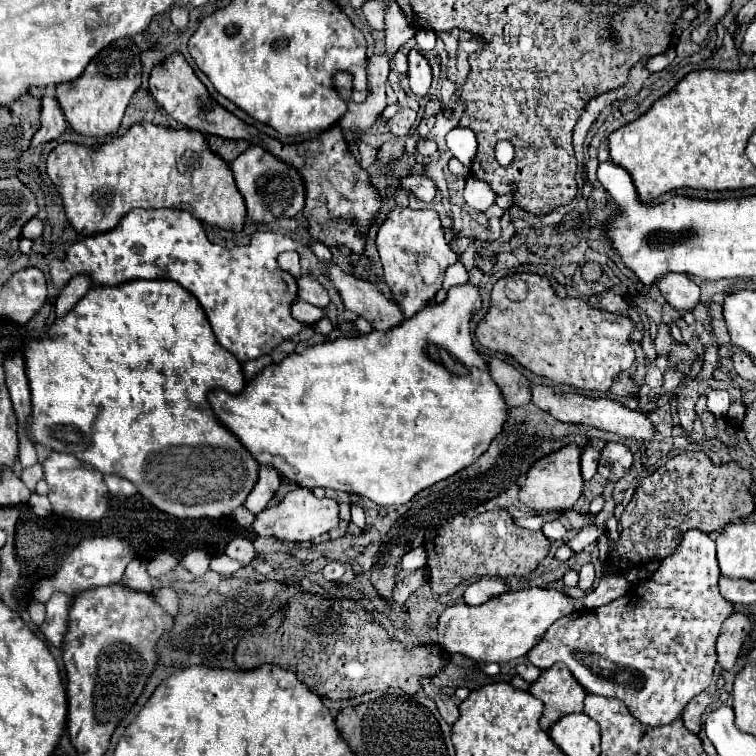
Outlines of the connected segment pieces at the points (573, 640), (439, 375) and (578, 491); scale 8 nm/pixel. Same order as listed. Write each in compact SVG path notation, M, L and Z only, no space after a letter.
M691 529L683 535L683 542L675 554L661 560L659 570L651 578L637 586L631 584L625 596L601 608L573 612L557 620L547 630L545 638L529 650L529 662L541 670L555 662L563 662L587 692L623 700L629 712L647 726L669 724L681 718L685 704L713 682L717 664L715 642L721 624L735 612L733 604L719 594L719 576L715 541L706 533Z
M465 282L459 286L453 286L447 290L447 298L441 304L431 304L419 310L415 316L407 318L401 326L387 330L387 332L371 332L365 336L355 336L355 338L337 338L333 342L321 342L315 346L305 348L303 354L289 354L283 362L279 364L269 364L265 366L253 380L245 384L245 388L239 394L231 394L225 390L211 390L209 392L209 406L221 426L225 426L243 446L249 450L259 466L269 466L275 468L275 472L281 478L287 478L291 484L303 486L307 490L315 488L333 488L349 494L359 494L369 500L373 500L379 506L389 506L389 504L407 504L419 490L433 486L435 482L441 482L455 472L463 470L465 466L473 464L491 444L491 440L501 432L503 422L507 420L507 406L505 400L501 398L501 392L497 386L493 386L493 380L489 378L487 364L483 358L477 354L473 340L471 340L471 316L481 310L481 294L479 288L473 282Z
M569 444L549 456L537 460L533 468L527 472L525 484L519 490L519 500L531 510L569 510L583 494L583 476L581 476L581 448L577 444Z

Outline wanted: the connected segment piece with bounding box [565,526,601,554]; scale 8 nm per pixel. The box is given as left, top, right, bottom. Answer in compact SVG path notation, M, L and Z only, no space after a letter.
M595 526L595 528L583 528L583 530L579 530L579 534L577 534L575 538L567 540L565 544L577 554L577 552L581 552L583 548L587 548L589 544L593 544L593 542L599 538L599 534L601 534L599 526Z

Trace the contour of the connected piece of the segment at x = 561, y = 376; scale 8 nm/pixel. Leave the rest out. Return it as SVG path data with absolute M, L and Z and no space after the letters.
M517 274L529 286L523 302L511 302L503 290L507 278L501 278L491 292L491 308L475 328L481 346L507 354L527 370L545 376L557 384L569 384L585 390L607 392L613 378L633 364L631 334L635 322L621 314L589 308L581 298L557 298L545 276Z

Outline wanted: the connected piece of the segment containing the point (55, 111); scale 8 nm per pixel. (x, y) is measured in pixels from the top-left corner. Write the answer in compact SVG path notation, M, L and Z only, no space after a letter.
M41 98L41 128L37 130L37 134L33 136L31 146L39 146L51 140L57 140L67 128L65 122L65 114L59 106L59 102L55 98Z

